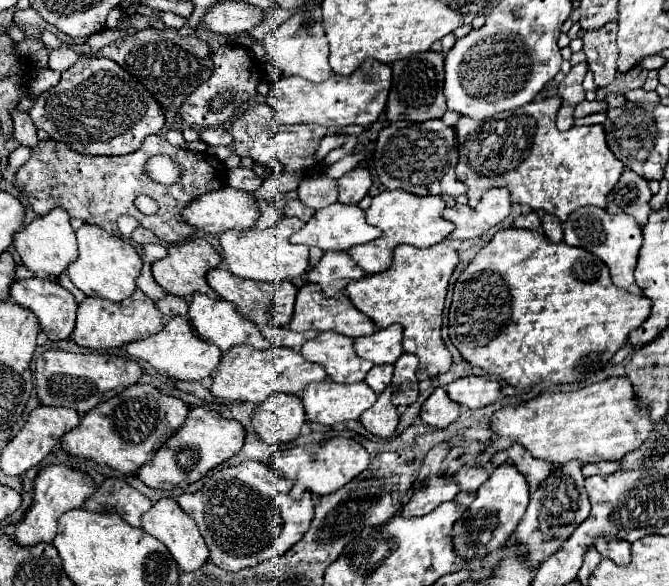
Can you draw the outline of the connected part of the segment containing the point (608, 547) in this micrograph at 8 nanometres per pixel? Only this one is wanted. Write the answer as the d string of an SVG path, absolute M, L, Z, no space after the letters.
M595 538L595 548L599 554L611 558L613 562L625 566L631 558L631 544L617 538Z

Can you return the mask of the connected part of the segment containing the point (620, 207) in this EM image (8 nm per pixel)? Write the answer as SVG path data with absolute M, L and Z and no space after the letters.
M625 170L615 188L607 196L607 212L609 214L625 212L633 216L641 226L645 226L647 216L651 212L649 200L651 200L649 182L645 178L639 178L639 174L635 174L633 170Z

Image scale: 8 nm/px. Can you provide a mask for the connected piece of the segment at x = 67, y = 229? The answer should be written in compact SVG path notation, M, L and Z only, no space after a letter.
M55 208L47 216L33 220L23 230L19 230L15 234L13 246L15 246L17 254L21 256L23 264L33 274L47 274L47 276L53 276L53 278L61 276L69 268L69 264L73 264L75 258L79 256L77 242L75 242L75 230L71 228L69 214L63 208Z

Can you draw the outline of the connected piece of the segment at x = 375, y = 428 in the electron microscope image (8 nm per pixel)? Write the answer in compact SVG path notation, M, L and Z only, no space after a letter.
M389 386L375 402L375 406L371 406L359 420L365 426L367 432L371 432L373 436L379 438L391 438L397 424L399 424L399 414L397 408L391 404L391 394L393 394L393 386Z

